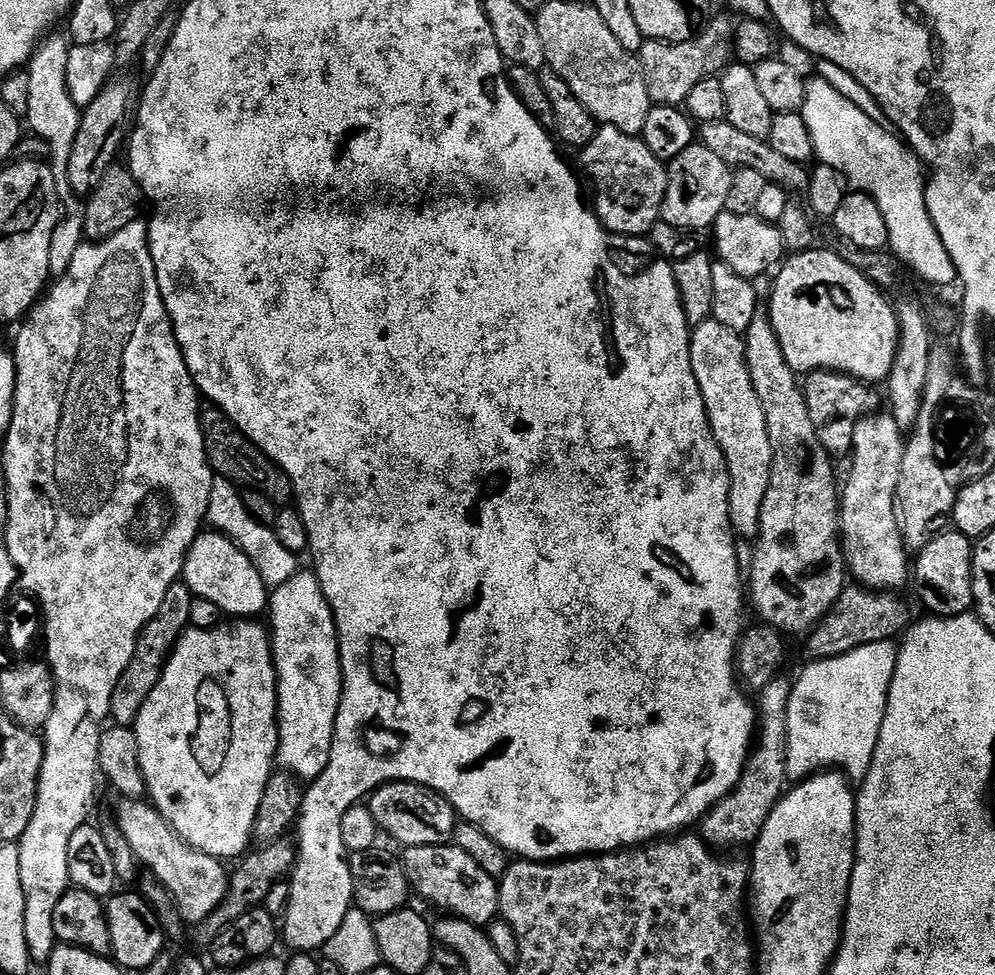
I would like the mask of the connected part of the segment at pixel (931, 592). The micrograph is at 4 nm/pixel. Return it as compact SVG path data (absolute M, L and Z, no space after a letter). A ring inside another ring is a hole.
M949 530L940 532L918 553L914 560L914 584L920 591L920 600L936 618L945 616L963 616L974 608L974 590L972 589L972 553L973 541L961 532Z

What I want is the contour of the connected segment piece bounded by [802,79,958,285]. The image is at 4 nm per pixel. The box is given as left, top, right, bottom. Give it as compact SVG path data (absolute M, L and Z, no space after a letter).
M828 80L807 81L802 115L810 130L815 159L819 163L834 166L834 170L844 173L849 185L855 191L867 192L878 202L878 210L882 210L882 218L886 218L891 251L905 265L908 263L926 283L955 285L958 280L956 264L950 258L924 201L926 168L920 157L899 135L891 136L874 117L867 116L850 97L843 96Z

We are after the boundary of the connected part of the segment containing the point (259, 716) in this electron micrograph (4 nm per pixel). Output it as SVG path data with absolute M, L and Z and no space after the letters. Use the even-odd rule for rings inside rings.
M232 622L229 628L219 626L212 629L189 627L180 637L176 649L164 667L158 686L154 686L154 694L146 698L146 706L142 706L142 714L138 714L138 722L134 725L136 733L136 759L140 761L140 773L144 776L147 799L152 807L157 808L166 818L166 822L187 844L228 862L231 856L240 858L249 851L255 830L255 816L258 814L259 802L267 782L273 776L278 761L276 751L280 745L280 721L276 718L276 662L272 654L270 632L260 622Z

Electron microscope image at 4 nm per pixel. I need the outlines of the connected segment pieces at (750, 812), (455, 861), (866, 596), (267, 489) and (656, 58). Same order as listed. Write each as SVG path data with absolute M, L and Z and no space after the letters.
M777 678L771 680L767 686L759 693L760 700L758 699L758 746L753 747L749 758L748 764L744 768L744 773L742 778L736 783L736 788L727 796L725 800L719 800L714 807L710 809L709 812L704 815L702 823L699 825L698 832L702 837L705 844L713 850L724 850L720 848L744 848L747 846L755 845L756 839L762 834L762 830L766 826L766 818L770 818L770 814L774 810L776 803L780 801L781 796L784 795L786 791L786 781L788 780L788 771L786 770L786 758L788 757L788 703L792 697L792 686L793 681L791 679L784 680L785 678Z
M426 845L417 848L405 847L403 849L402 863L404 873L408 876L409 885L424 900L429 900L436 908L441 908L442 913L449 917L468 920L472 924L487 926L497 919L500 910L500 890L498 882L470 858L470 854L463 852L461 848L449 845Z
M863 586L845 587L838 602L820 621L807 641L808 652L813 661L828 660L832 656L841 656L858 646L874 642L892 640L899 637L909 627L908 604L892 590L873 590Z
M208 402L201 407L200 425L206 446L206 458L213 473L221 480L229 480L241 490L249 488L252 492L261 492L276 506L288 506L293 503L294 493L290 478L277 464L263 452L238 426L215 404Z
M720 16L716 24L707 25L708 32L701 31L699 43L716 44L716 48L708 48L703 52L699 43L670 44L663 40L645 39L638 53L638 63L644 71L644 81L648 87L648 96L656 106L680 106L687 101L690 90L698 86L698 82L710 75L711 64L717 64L720 70L728 67L734 60L734 41L737 25L728 16Z

